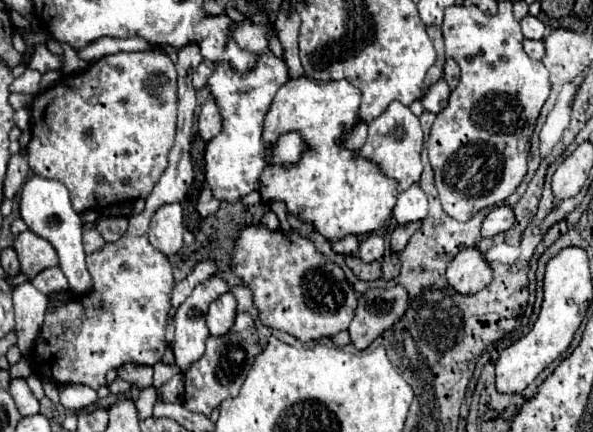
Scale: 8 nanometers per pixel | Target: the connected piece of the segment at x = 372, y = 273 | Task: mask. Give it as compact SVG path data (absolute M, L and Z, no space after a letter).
M349 255L349 257L345 259L345 263L347 263L347 267L355 273L355 277L357 277L359 281L377 281L377 279L381 277L381 265L379 265L377 261L373 261L373 263L363 263L361 259Z

